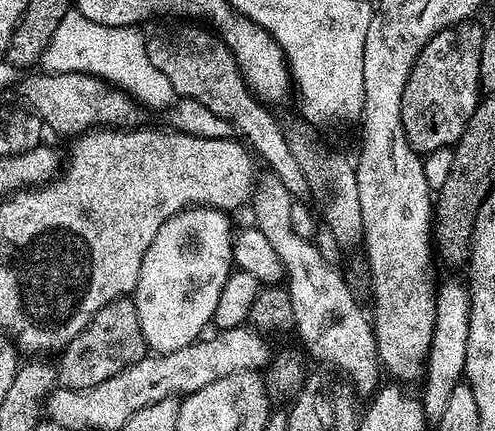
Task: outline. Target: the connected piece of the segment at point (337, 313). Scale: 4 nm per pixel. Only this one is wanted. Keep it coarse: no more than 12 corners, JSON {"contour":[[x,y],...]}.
{"contour":[[257,178],[254,227],[284,266],[305,349],[357,396],[382,383],[373,324],[337,268],[290,225],[294,198]]}

